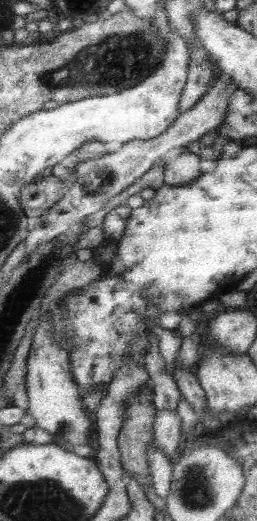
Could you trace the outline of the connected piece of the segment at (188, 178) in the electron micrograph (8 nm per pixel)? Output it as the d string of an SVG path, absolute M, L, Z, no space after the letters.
M179 151L162 161L165 185L184 187L198 181L202 173L200 157L190 151Z

